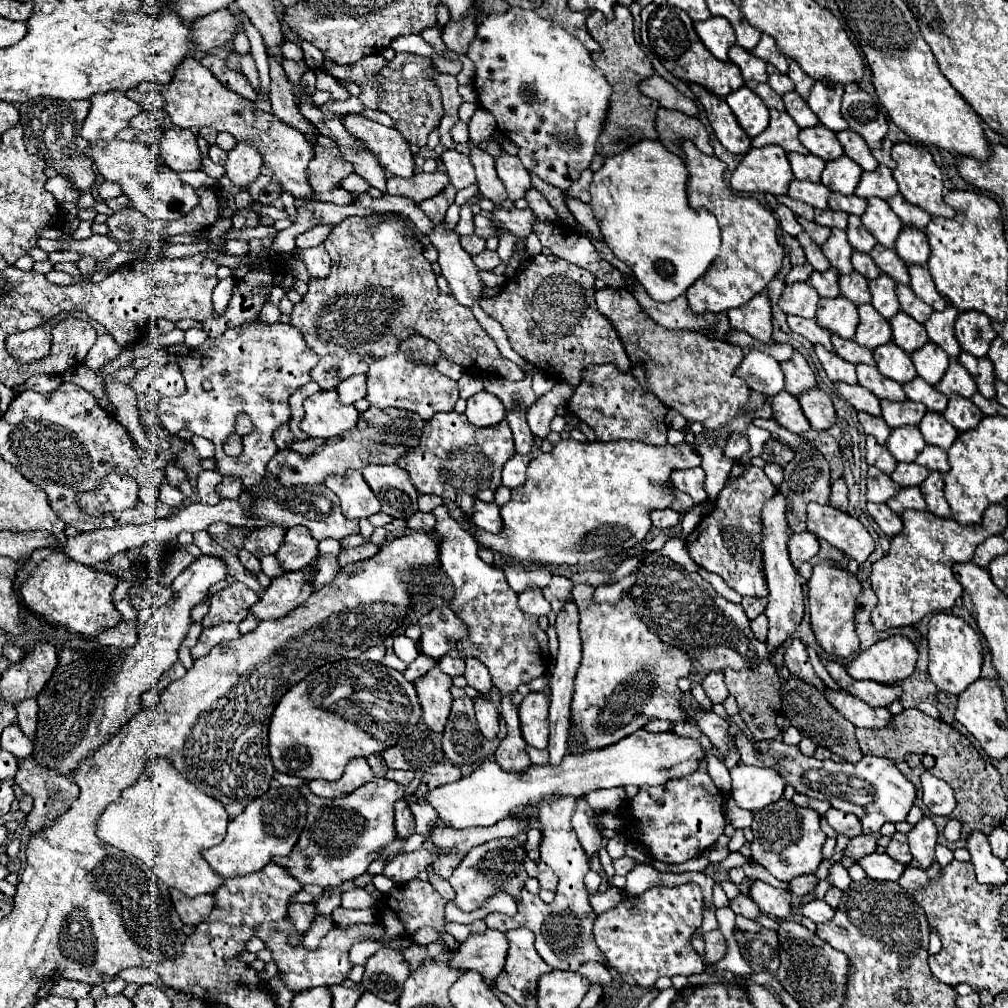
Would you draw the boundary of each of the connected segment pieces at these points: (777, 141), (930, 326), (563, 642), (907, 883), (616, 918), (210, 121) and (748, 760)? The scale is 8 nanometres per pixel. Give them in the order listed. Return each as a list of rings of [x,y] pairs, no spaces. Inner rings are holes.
[[[771,111],[771,121],[769,127],[759,133],[757,137],[753,137],[753,147],[765,147],[765,145],[779,145],[783,147],[787,153],[795,151],[795,153],[809,153],[797,139],[799,135],[799,127],[797,123],[787,115],[787,113],[779,113],[779,111]]]
[[[947,305],[945,311],[935,311],[927,321],[925,321],[925,329],[929,335],[929,341],[937,343],[951,359],[957,359],[961,353],[961,347],[957,345],[957,339],[953,335],[953,323],[957,317],[957,309],[953,309],[951,305]]]
[[[569,601],[569,605],[565,605],[565,609],[557,615],[555,621],[555,629],[557,629],[557,637],[559,637],[559,653],[553,665],[553,675],[551,675],[551,707],[549,707],[549,745],[547,751],[551,755],[549,763],[561,761],[561,757],[567,753],[567,729],[569,729],[569,705],[571,705],[571,697],[573,697],[573,681],[581,663],[581,637],[579,637],[579,611],[577,605],[573,601]]]
[[[907,865],[905,871],[903,871],[903,875],[899,877],[899,885],[903,889],[907,889],[909,893],[921,889],[921,885],[925,885],[925,881],[929,881],[929,877],[925,875],[925,871],[919,869],[919,867],[911,867],[911,865]]]
[[[695,883],[679,887],[653,885],[637,897],[625,897],[613,909],[597,915],[593,935],[607,963],[617,971],[631,975],[637,985],[653,987],[657,977],[703,973],[705,963],[691,947],[691,935],[703,923],[703,897]]]
[[[187,57],[175,71],[173,81],[159,85],[159,93],[165,99],[165,111],[173,125],[183,129],[215,127],[217,131],[227,131],[237,141],[251,143],[263,153],[263,165],[273,171],[271,179],[281,187],[281,191],[289,191],[295,199],[309,199],[315,195],[307,173],[307,165],[313,159],[313,145],[305,139],[305,135],[291,125],[285,125],[275,115],[263,113],[253,101],[227,89],[197,59]],[[201,87],[205,87],[205,91]]]
[[[740,731],[736,735],[736,743],[743,763],[754,766],[765,766],[765,763],[756,757],[753,743]]]

